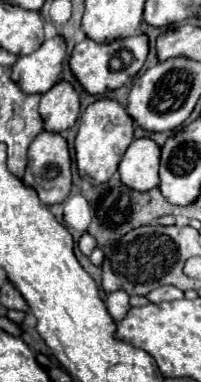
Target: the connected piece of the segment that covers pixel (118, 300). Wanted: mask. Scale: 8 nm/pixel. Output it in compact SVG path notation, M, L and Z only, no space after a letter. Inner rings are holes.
M114 291L114 293L108 293L106 295L106 307L108 307L108 313L118 321L126 315L126 311L130 309L130 303L128 303L128 293L126 291Z

